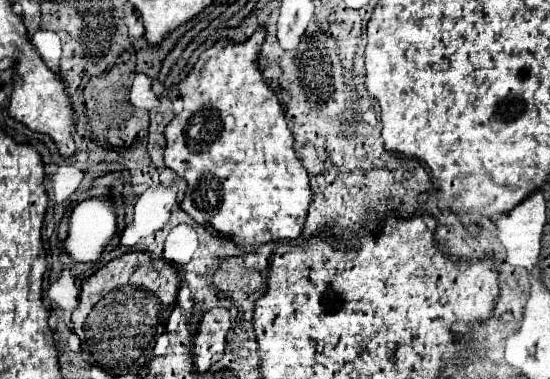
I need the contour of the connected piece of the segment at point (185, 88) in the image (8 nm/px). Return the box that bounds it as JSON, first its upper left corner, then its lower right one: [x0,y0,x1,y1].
[165,28,311,248]

